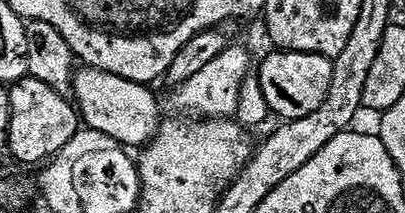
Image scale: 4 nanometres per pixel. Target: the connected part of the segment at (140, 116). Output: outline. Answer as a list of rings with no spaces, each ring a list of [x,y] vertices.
[[[80,66],[74,72],[74,102],[82,122],[95,131],[116,139],[124,148],[142,148],[154,138],[161,122],[159,103],[150,86],[134,83],[96,67]]]

